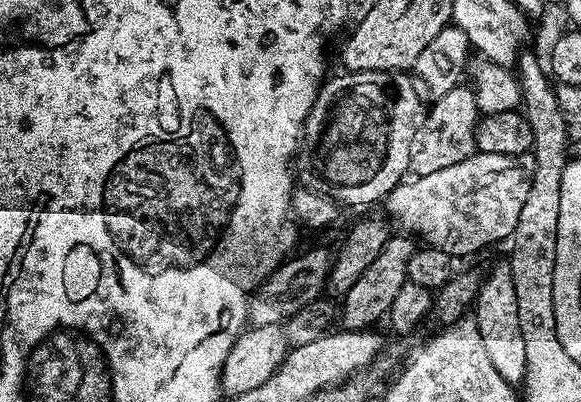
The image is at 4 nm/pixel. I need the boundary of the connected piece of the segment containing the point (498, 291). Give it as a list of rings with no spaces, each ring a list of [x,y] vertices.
[[[501,260],[482,279],[474,300],[473,319],[479,326],[483,346],[486,347],[495,370],[503,375],[508,384],[520,385],[526,374],[527,354],[524,353],[523,332],[519,327],[519,306],[516,305],[515,284],[511,279],[508,261]]]

